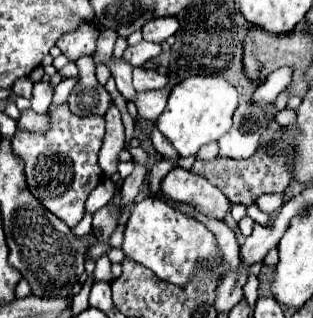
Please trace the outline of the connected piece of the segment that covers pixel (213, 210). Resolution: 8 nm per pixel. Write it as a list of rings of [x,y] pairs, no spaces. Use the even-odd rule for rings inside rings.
[[[174,168],[168,172],[160,182],[160,192],[172,202],[188,204],[200,210],[204,216],[220,222],[224,222],[230,212],[228,198],[204,176],[192,174],[190,170]]]

